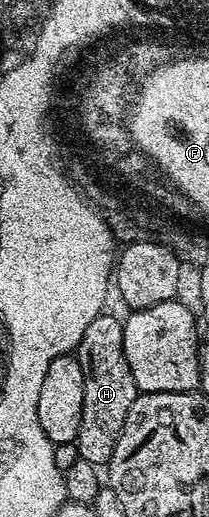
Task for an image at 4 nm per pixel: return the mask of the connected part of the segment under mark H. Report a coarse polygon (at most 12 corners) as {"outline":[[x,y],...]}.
{"outline":[[103,313],[76,348],[77,458],[109,464],[140,394],[123,320]]}

